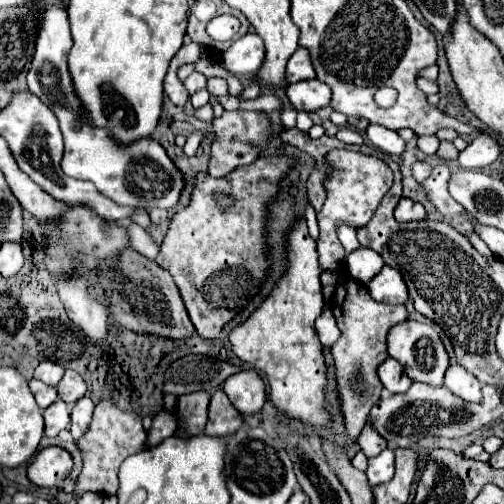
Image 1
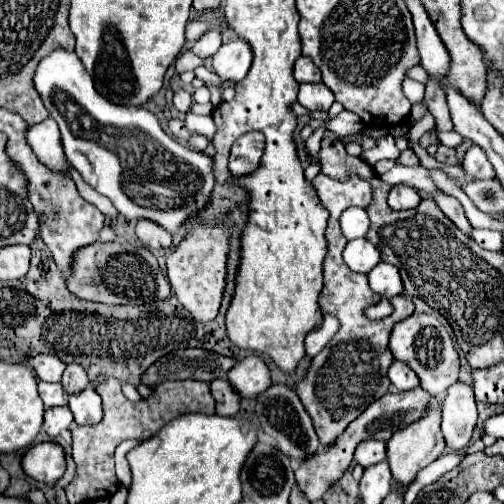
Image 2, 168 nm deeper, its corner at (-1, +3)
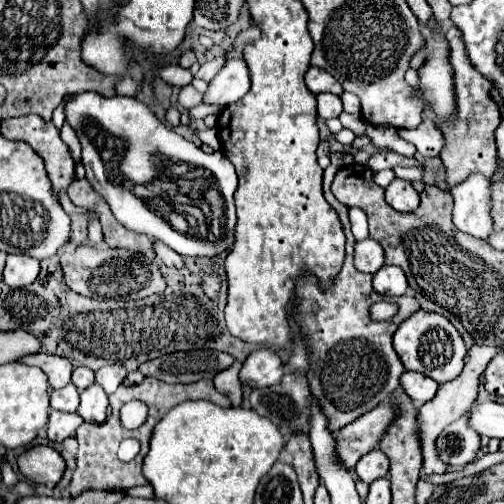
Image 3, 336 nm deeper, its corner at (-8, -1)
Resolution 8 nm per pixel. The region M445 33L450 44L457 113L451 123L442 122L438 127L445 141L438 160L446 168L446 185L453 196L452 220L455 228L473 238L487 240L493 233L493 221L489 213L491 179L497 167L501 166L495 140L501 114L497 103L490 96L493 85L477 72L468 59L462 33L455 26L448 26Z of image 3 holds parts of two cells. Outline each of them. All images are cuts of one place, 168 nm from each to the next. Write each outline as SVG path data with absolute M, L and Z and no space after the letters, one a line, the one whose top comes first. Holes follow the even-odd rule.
M448 26L445 33L450 44L450 62L453 66L457 113L451 123L442 122L438 127L445 141L438 160L446 168L446 185L451 190L473 173L483 174L485 178L491 180L497 172L497 167L501 166L495 140L495 130L500 124L501 114L497 103L490 96L493 85L485 76L477 72L468 59L462 33L455 26Z
M473 173L450 190L453 196L452 220L458 231L473 238L487 240L493 233L490 217L491 180Z

